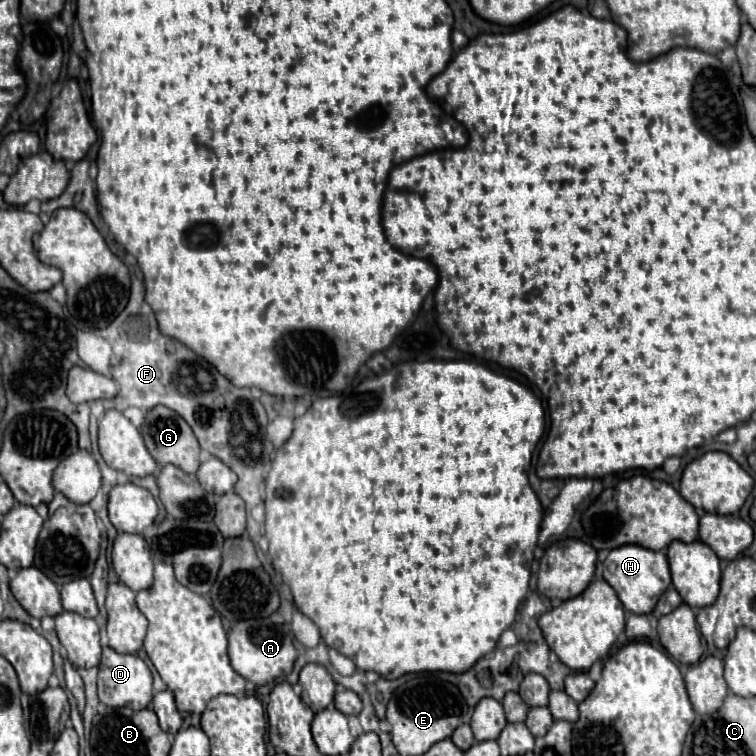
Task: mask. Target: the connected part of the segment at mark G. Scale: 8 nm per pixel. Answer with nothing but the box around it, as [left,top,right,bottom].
[140,406,200,474]

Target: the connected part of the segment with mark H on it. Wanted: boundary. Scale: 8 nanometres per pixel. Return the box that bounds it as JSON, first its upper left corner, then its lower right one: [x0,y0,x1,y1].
[604,544,672,614]

